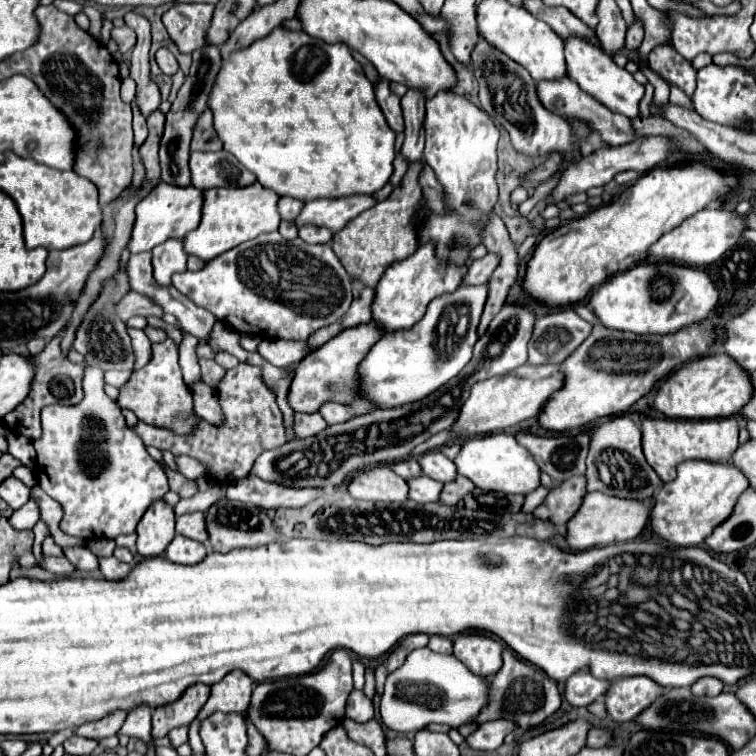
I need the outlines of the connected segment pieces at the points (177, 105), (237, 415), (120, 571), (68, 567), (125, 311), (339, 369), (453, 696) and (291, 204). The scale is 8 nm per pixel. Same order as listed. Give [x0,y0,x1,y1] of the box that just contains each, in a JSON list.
[[159,45,221,186],[131,364,287,484],[99,556,133,580],[45,556,75,576],[116,292,163,322],[287,322,381,416],[381,648,487,734],[277,196,303,222]]

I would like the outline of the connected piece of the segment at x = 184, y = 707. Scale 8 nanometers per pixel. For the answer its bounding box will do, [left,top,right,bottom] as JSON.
[153,684,209,738]

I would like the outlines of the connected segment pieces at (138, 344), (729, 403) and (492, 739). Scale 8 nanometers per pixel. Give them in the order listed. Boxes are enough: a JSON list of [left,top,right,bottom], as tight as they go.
[[127,328,151,370],[653,354,751,418],[467,720,515,752]]

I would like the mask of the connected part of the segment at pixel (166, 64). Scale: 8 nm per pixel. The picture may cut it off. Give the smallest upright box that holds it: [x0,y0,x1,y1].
[155,46,179,74]

